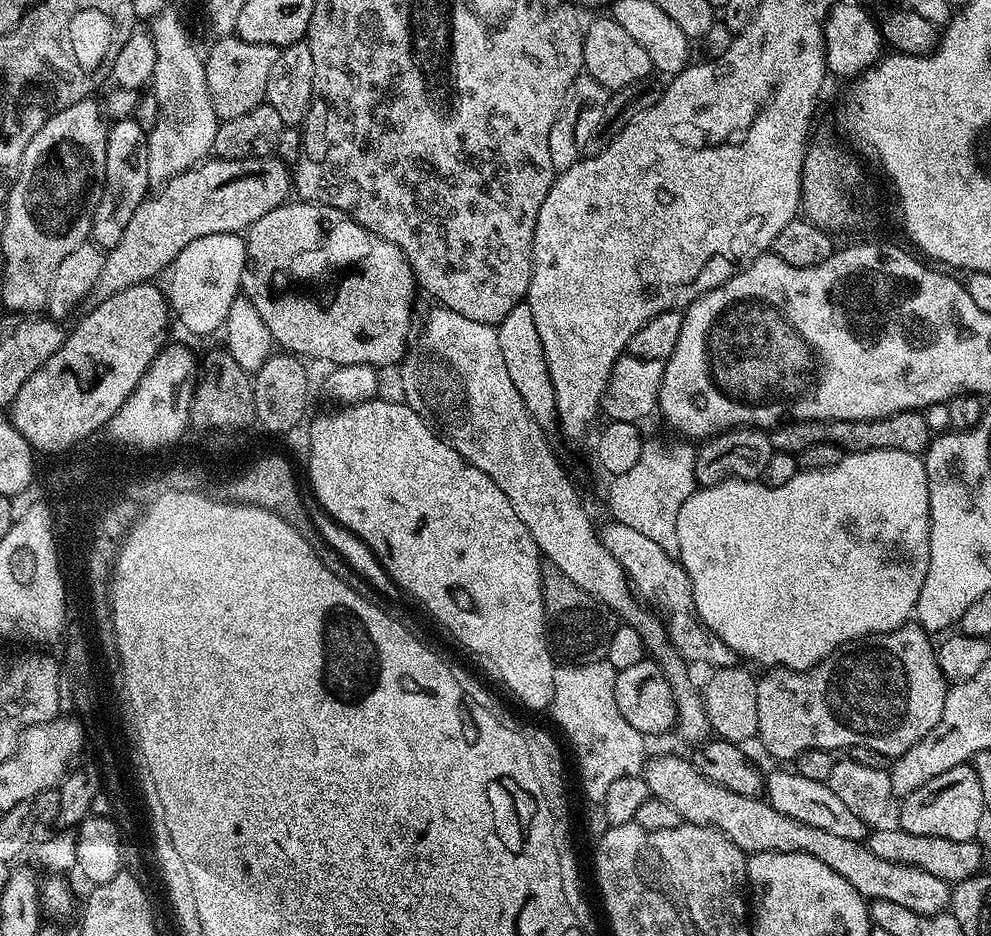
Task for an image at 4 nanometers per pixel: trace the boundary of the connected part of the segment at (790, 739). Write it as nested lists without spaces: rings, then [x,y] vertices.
[[[916,622],[846,642],[806,672],[778,667],[765,672],[768,673],[756,681],[756,736],[774,759],[788,762],[795,761],[802,750],[850,750],[859,744],[870,746],[870,750],[878,750],[878,754],[886,754],[889,758],[906,754],[906,750],[930,734],[942,718],[942,706],[946,706],[950,687],[936,661],[933,637]]]

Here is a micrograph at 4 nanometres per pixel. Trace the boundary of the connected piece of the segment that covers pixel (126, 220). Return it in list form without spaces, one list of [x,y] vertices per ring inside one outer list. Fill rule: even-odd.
[[[134,118],[117,119],[108,130],[108,169],[102,182],[102,195],[92,219],[91,239],[99,248],[107,250],[122,242],[126,226],[130,226],[130,218],[134,218],[134,210],[138,210],[149,192],[148,133]]]

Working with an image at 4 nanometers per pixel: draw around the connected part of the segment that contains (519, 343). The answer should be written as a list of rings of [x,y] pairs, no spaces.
[[[527,302],[514,306],[500,324],[495,325],[498,334],[498,347],[502,349],[502,359],[506,361],[506,371],[518,394],[522,394],[522,402],[526,402],[526,410],[545,430],[555,429],[558,424],[556,415],[556,399],[554,386],[550,382],[550,370],[546,366],[546,354],[542,350],[542,338],[538,338],[538,326],[534,326],[534,314]]]

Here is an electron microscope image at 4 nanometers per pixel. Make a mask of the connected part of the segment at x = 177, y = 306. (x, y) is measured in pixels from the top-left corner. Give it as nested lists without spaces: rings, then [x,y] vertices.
[[[227,232],[226,234],[206,234],[182,254],[170,266],[172,281],[166,287],[171,311],[180,319],[180,324],[196,336],[208,336],[211,332],[219,333],[224,327],[224,319],[230,314],[230,306],[241,295],[240,283],[244,267],[248,261],[248,246],[243,235]]]

